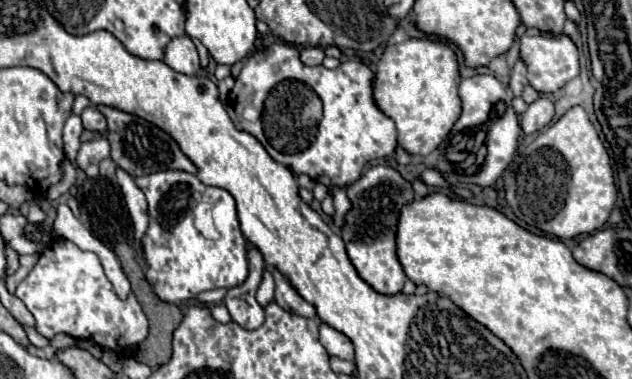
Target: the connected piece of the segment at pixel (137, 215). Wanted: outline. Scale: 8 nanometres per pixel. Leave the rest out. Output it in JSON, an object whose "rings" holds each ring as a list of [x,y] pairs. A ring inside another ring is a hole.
{"rings":[[[116,169],[116,177],[118,177],[118,185],[124,193],[124,201],[128,205],[130,217],[134,221],[134,231],[136,231],[136,241],[140,241],[140,237],[144,235],[144,231],[148,229],[148,213],[146,213],[146,197],[142,193],[142,189],[134,183],[134,179],[122,171]]]}

